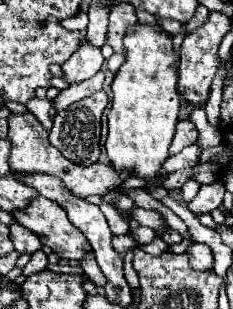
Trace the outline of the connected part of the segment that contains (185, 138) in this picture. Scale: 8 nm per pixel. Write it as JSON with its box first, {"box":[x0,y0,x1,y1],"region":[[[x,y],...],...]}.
{"box":[170,120,198,154],"region":[[[180,120],[176,124],[174,140],[172,140],[172,146],[170,146],[170,154],[176,154],[180,152],[184,146],[190,146],[194,144],[194,140],[198,138],[198,130],[192,122],[188,120]]]}

